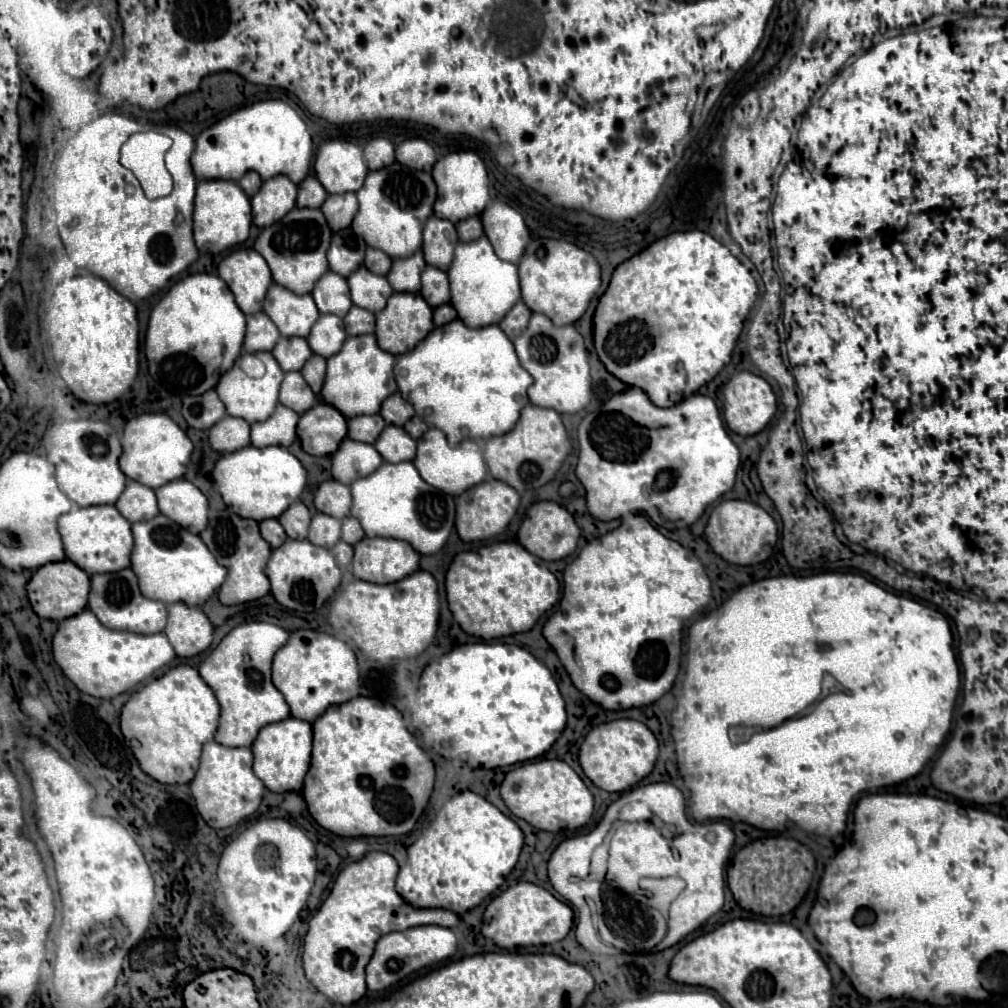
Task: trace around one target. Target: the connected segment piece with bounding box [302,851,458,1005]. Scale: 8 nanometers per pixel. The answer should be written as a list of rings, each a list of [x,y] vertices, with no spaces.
[[[372,851],[362,861],[346,865],[338,875],[328,899],[310,919],[304,939],[304,971],[308,981],[332,1003],[350,1005],[366,991],[366,965],[374,955],[376,941],[392,931],[416,925],[454,927],[458,915],[448,909],[418,909],[408,905],[394,889],[398,863],[392,855]]]

